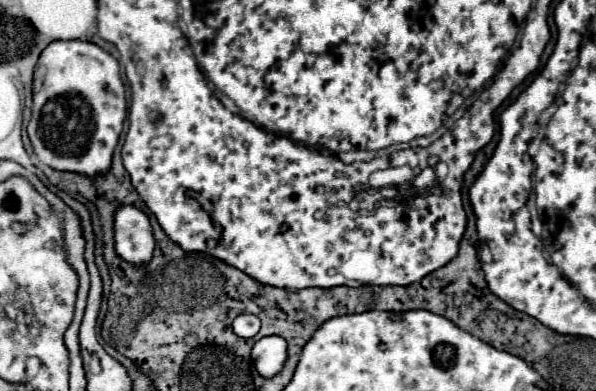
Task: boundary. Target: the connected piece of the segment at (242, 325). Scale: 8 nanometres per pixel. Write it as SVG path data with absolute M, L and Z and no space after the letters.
M242 313L234 319L232 327L234 327L234 333L240 337L254 337L260 331L260 319L256 315Z

